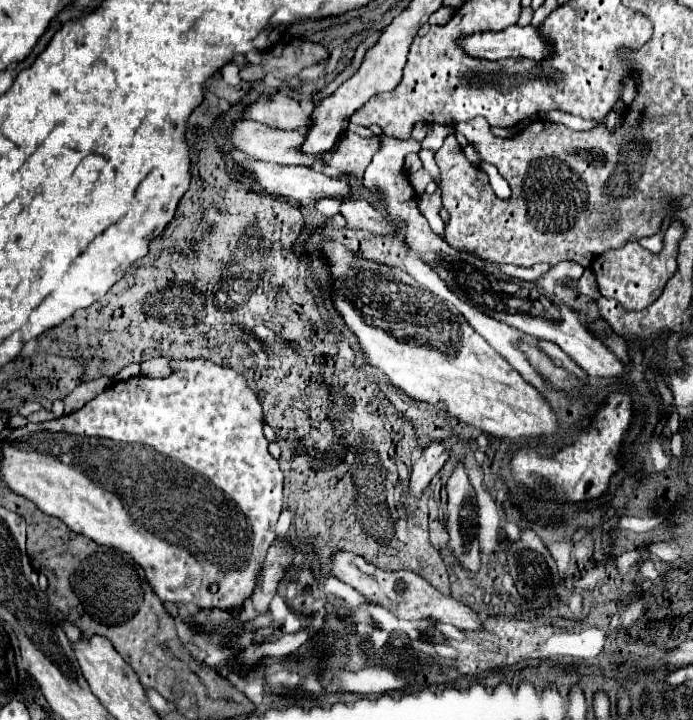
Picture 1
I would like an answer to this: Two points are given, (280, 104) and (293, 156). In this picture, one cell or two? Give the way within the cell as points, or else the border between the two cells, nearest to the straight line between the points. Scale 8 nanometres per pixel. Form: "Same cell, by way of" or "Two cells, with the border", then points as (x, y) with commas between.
Two cells, with the border (244, 118), (252, 119), (253, 121), (258, 121), (283, 131), (305, 133)

